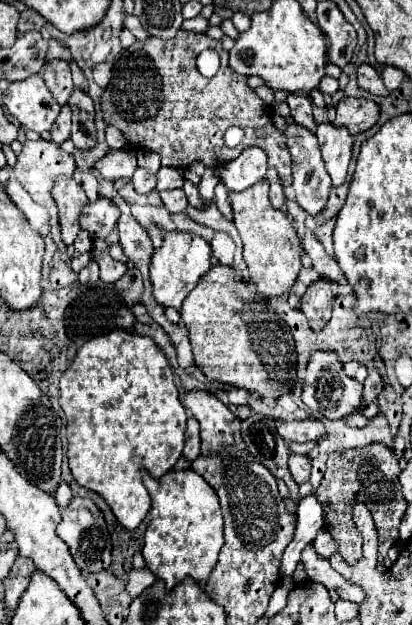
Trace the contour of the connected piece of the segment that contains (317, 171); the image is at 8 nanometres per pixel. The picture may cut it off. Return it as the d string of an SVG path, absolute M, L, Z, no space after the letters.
M278 113L272 115L274 119L274 125L278 131L282 131L288 139L288 147L290 147L290 153L292 153L292 171L294 171L294 183L292 183L292 189L296 193L296 203L312 217L320 215L326 207L326 201L328 201L328 193L330 193L330 179L328 179L328 173L324 171L324 161L320 159L320 147L316 143L316 135L310 133L308 129L300 127L298 123L294 125L288 125L286 119Z

